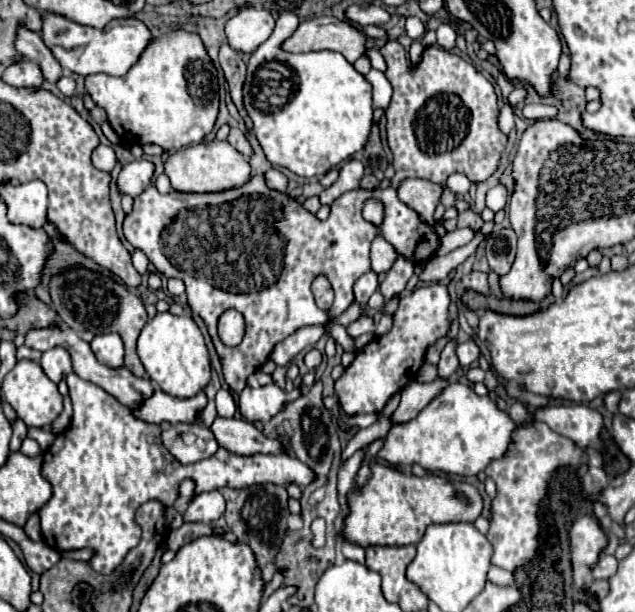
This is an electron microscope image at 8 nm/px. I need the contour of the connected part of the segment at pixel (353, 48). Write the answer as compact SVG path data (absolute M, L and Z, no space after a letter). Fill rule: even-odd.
M314 17L302 21L282 47L290 53L330 49L342 53L348 63L354 63L366 51L366 35L348 21L336 17Z

